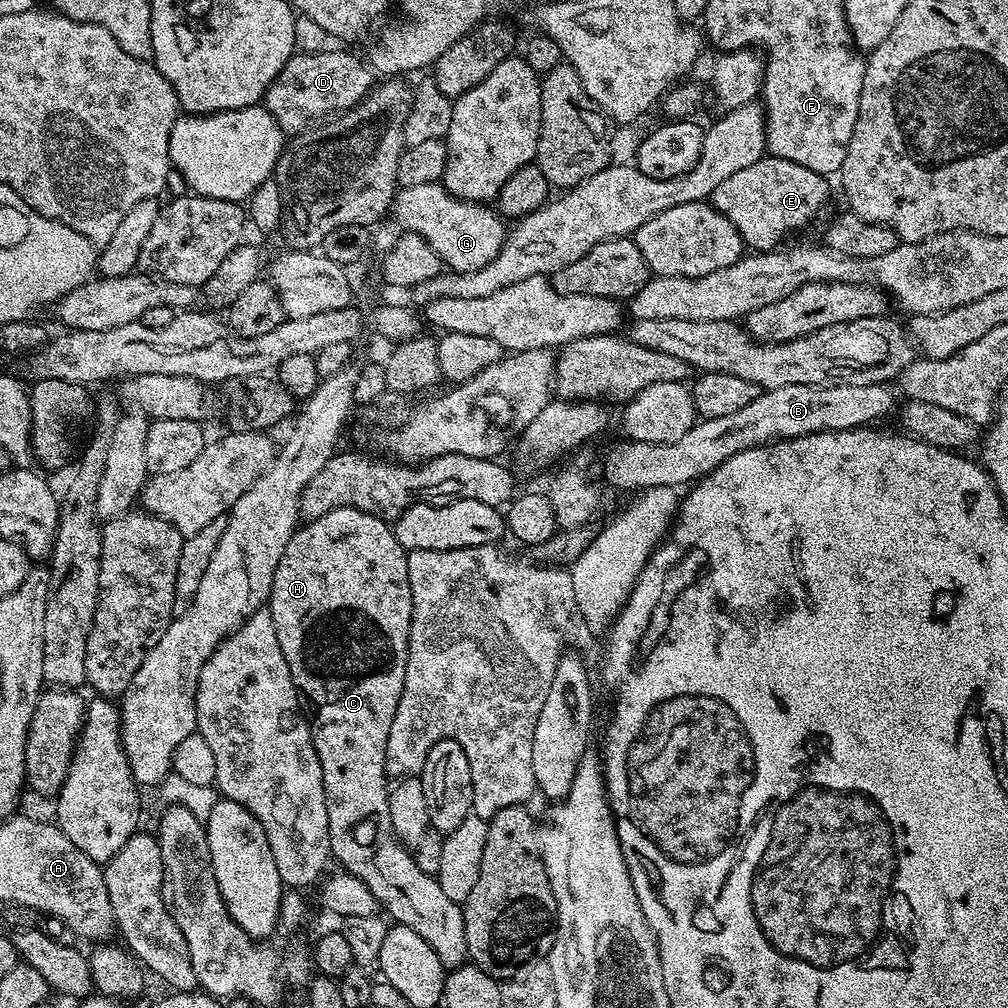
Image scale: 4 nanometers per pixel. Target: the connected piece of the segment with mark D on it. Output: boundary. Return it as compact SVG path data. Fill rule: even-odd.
M301 52L293 54L284 64L284 69L272 79L262 101L263 107L267 108L271 116L275 116L277 122L282 125L285 133L296 134L307 129L313 122L323 122L341 112L349 112L355 104L361 104L372 91L377 83L378 76L372 65L358 57L352 52Z

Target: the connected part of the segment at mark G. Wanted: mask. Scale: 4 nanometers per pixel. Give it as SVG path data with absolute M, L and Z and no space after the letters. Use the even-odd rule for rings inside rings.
M438 183L400 188L392 197L390 216L403 231L421 236L451 271L476 272L491 262L504 244L505 221L490 209L483 204L460 200L450 195L443 183Z

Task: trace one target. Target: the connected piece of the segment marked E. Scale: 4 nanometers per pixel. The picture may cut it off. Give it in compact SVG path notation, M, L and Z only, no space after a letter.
M768 154L743 170L730 174L726 182L712 191L710 203L734 222L749 249L770 252L781 247L783 236L806 227L823 210L828 200L828 183L819 172Z

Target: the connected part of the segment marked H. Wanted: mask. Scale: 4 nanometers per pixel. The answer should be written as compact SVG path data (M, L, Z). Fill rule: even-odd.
M357 508L330 510L330 514L322 514L322 518L309 520L303 526L297 527L286 546L284 557L274 570L272 594L266 601L267 611L272 613L274 630L278 634L278 646L282 646L286 662L292 665L292 680L297 689L301 684L308 684L308 668L316 668L316 672L320 672L320 668L328 668L328 672L384 672L384 696L396 696L396 692L403 692L412 604L410 578L407 577L407 558L408 552L393 534L389 521L381 520L374 514L366 514ZM348 640L364 640L364 644L372 648L372 656L364 656L364 660L368 660L368 668L360 668L360 652L348 652Z

